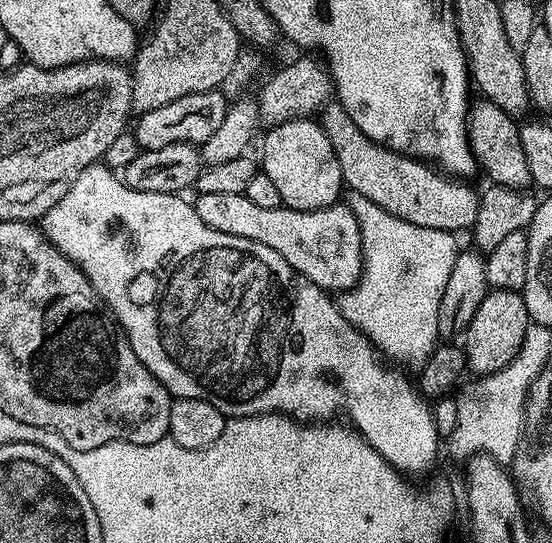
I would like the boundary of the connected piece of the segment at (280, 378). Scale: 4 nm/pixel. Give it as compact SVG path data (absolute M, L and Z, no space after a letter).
M97 162L82 170L82 174L74 178L70 190L66 190L66 194L62 194L62 198L58 198L58 202L54 202L50 210L46 210L42 218L42 231L44 237L59 252L66 254L66 258L70 258L83 270L84 277L96 291L101 305L116 321L120 331L130 342L134 354L138 354L142 366L146 366L146 370L150 370L150 374L154 374L154 378L162 382L169 396L205 399L227 418L264 416L268 412L275 412L291 416L297 422L328 422L331 421L328 420L331 416L338 415L345 408L352 419L351 427L360 433L366 443L374 446L374 450L378 450L378 454L382 454L382 458L386 458L390 466L394 466L401 474L430 471L436 464L436 451L442 448L442 439L435 430L433 409L420 388L394 369L387 368L392 366L385 363L371 340L367 340L353 324L346 322L333 297L293 270L290 262L282 258L282 254L270 250L270 246L262 246L262 242L250 242L250 238L238 238L234 234L222 234L222 230L210 230L210 226L206 226L202 218L198 218L195 207L189 201L187 204L184 199L183 195L174 192L136 192L113 169Z

